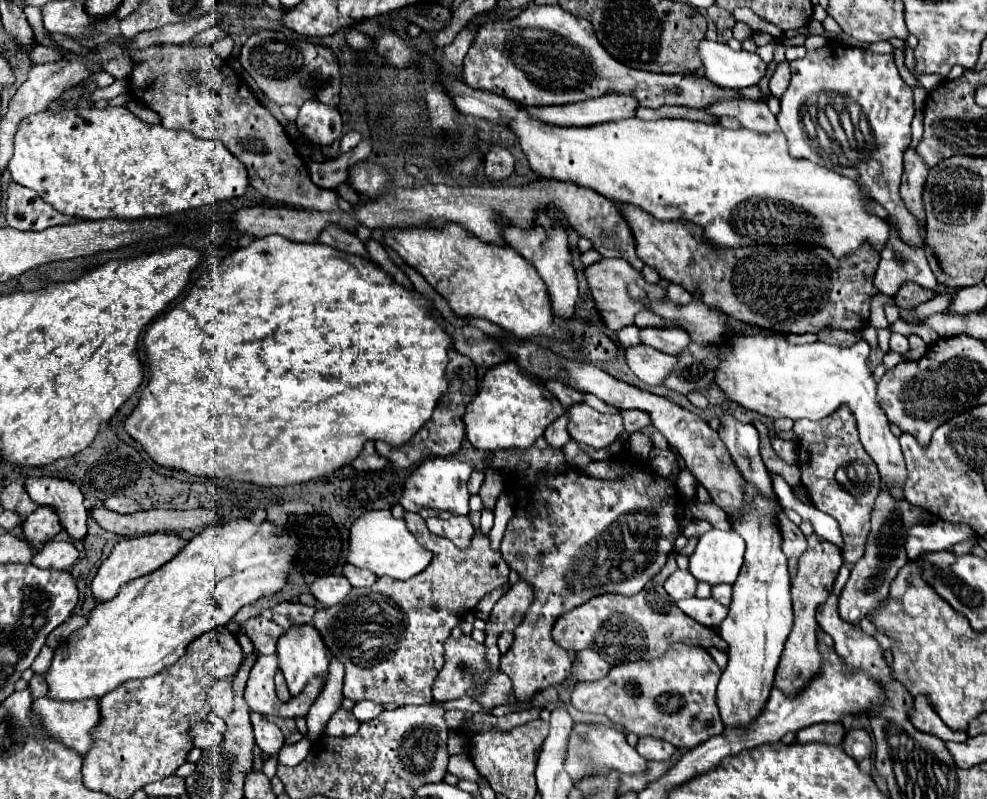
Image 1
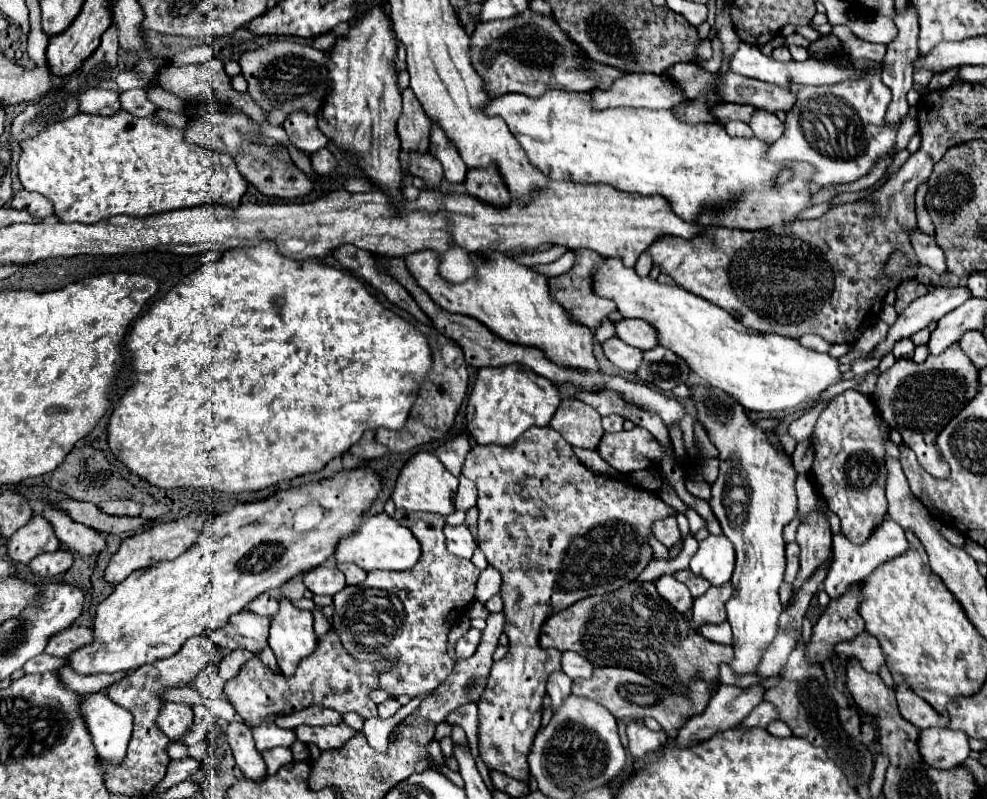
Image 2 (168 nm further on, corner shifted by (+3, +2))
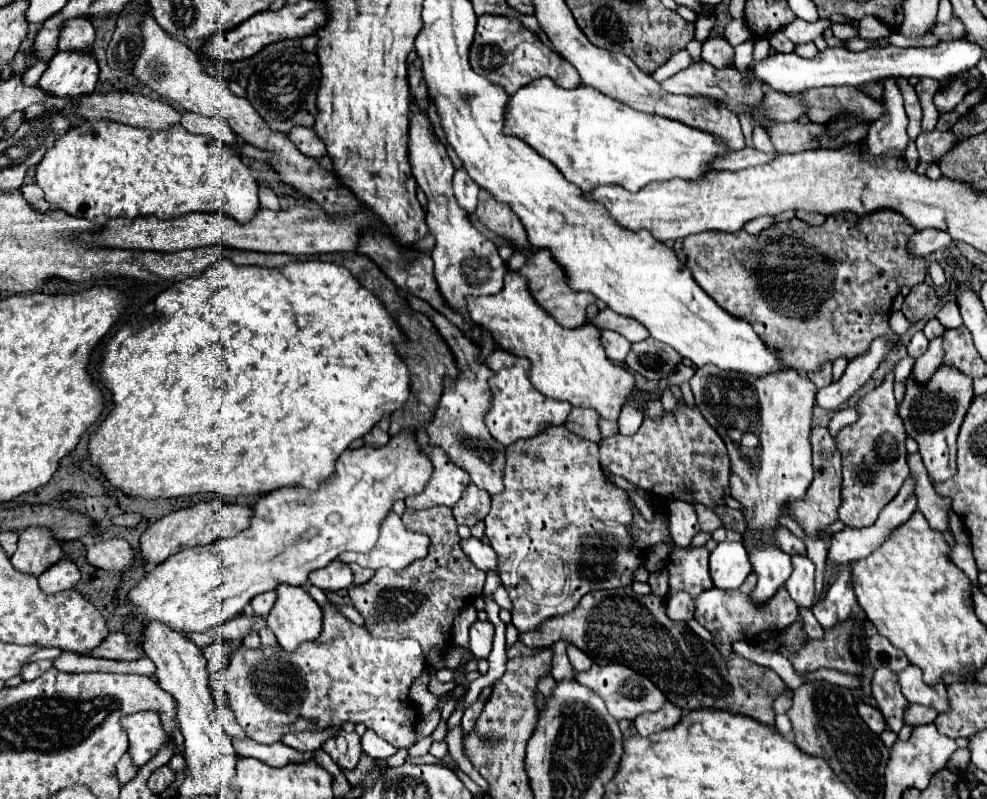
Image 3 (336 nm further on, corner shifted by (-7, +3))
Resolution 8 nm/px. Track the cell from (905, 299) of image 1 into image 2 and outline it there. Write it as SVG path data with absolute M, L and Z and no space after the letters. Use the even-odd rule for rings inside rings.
M915 278L913 280L903 280L899 286L897 286L897 300L895 300L895 310L897 312L903 312L915 298L927 294L927 286L917 282Z

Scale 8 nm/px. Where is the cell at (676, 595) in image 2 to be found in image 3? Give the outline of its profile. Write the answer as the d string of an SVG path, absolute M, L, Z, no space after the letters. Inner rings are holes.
M673 595L667 599L667 617L673 621L689 621L693 619L693 597L691 595Z

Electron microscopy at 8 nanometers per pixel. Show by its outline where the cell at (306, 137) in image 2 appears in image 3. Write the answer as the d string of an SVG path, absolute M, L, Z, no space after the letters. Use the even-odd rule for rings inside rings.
M295 127L295 131L291 131L289 139L295 143L295 147L313 159L321 159L325 155L325 145L321 139L317 139L313 129L303 129L303 127Z

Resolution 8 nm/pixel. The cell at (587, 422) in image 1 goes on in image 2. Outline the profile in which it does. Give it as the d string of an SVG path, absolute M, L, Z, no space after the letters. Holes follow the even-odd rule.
M565 398L551 420L551 428L529 428L519 438L519 446L475 446L463 464L463 476L471 478L479 488L479 546L483 548L487 562L503 576L501 596L507 616L505 634L509 636L509 652L493 664L489 684L477 702L479 752L489 768L525 782L529 780L527 756L541 722L545 684L553 672L561 670L561 652L539 646L541 626L551 614L565 610L587 596L607 594L637 580L653 558L653 550L647 546L649 536L653 534L653 522L663 520L673 512L657 494L595 474L577 460L571 446L599 446L603 434L601 416L595 408L575 398Z

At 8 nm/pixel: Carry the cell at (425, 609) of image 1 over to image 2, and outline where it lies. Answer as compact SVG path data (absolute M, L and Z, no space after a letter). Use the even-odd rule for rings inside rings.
M395 510L395 518L421 542L421 560L411 570L373 570L363 584L345 586L333 596L335 612L329 624L339 634L343 648L359 662L375 664L387 656L395 656L393 666L377 674L379 688L391 698L417 698L433 692L453 672L455 662L447 654L447 636L457 618L473 604L481 570L471 560L457 558L445 548L443 516Z

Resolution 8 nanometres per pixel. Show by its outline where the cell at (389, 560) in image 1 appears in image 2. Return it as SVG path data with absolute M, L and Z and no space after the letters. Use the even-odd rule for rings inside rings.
M385 512L365 516L357 532L353 532L353 536L345 536L335 550L337 562L353 562L365 568L367 572L371 570L393 570L393 572L409 570L419 562L419 558L421 558L421 546L417 538L411 534L409 528L401 526L395 518L387 516Z

